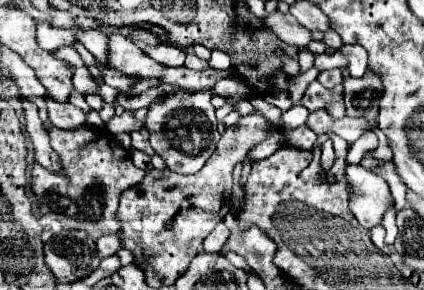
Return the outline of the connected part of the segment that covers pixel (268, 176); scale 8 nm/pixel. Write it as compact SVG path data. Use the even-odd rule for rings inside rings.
M284 145L280 147L276 153L272 153L268 159L260 159L254 161L248 183L244 185L246 189L246 201L238 211L238 219L240 223L244 223L242 227L248 225L258 225L262 231L270 231L272 229L272 217L278 211L280 203L290 203L290 201L300 201L308 207L316 207L318 211L336 215L336 217L346 217L350 213L348 209L348 183L346 179L336 181L336 183L328 183L326 177L324 179L310 179L304 181L300 177L300 171L304 167L308 167L308 163L312 161L312 153L292 147L292 145Z

